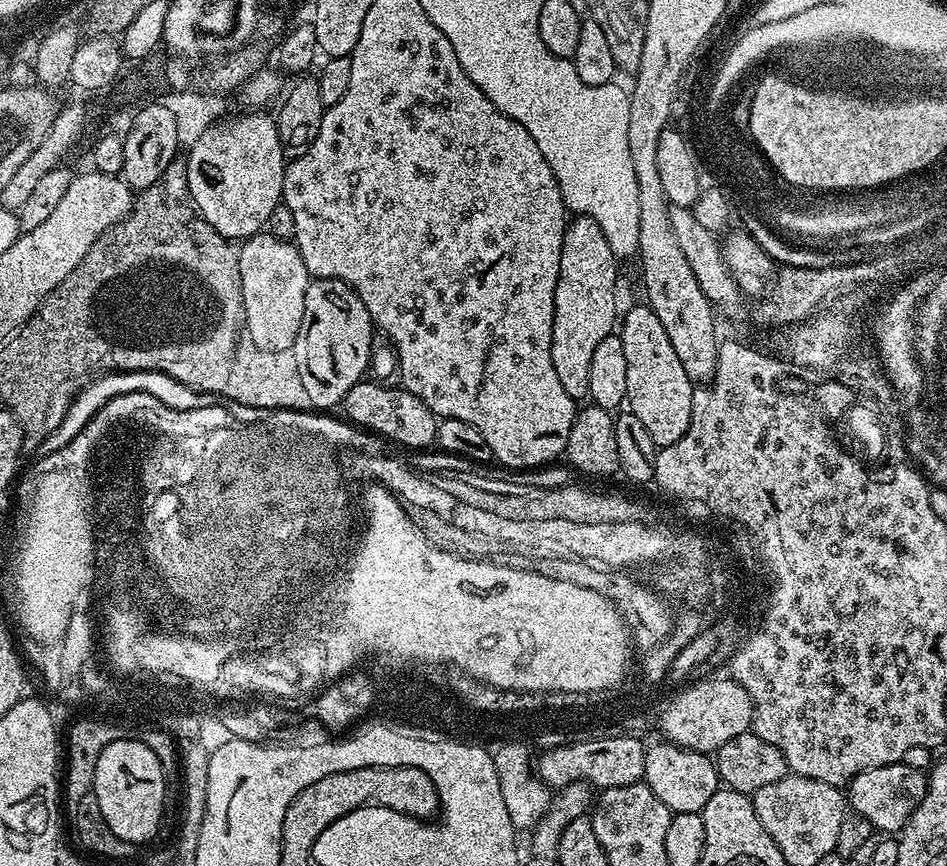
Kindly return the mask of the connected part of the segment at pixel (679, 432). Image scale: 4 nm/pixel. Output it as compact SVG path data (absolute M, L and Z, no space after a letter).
M640 302L625 316L623 313L618 335L626 350L627 407L641 420L642 426L646 426L657 449L678 442L690 426L694 382L686 370L682 370L682 362L678 362L678 354L674 354L674 346L670 346L670 338L666 338L666 330L662 330L658 314L654 314L647 303Z

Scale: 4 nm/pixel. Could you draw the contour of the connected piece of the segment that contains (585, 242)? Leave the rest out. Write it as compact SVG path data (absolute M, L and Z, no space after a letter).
M576 216L573 221L573 224L571 221L564 230L562 258L560 259L560 273L558 274L558 286L554 290L552 365L554 366L554 374L558 374L558 382L562 382L562 390L566 390L566 394L570 394L570 398L572 400L584 402L588 400L588 391L590 390L590 358L594 354L594 349L598 346L598 342L602 342L602 338L613 335L614 329L618 324L618 312L616 316L616 267L618 267L618 261L616 256L610 250L610 242L606 242L606 234L602 234L602 226L598 226L598 222L594 222L594 218L590 218L589 216Z

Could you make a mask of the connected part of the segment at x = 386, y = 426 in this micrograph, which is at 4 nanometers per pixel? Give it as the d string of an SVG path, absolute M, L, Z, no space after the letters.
M361 382L348 391L342 401L342 408L348 411L347 419L353 425L372 434L393 440L396 444L405 444L408 448L424 450L437 443L436 429L438 417L421 400L410 394L402 386L385 386L383 383Z

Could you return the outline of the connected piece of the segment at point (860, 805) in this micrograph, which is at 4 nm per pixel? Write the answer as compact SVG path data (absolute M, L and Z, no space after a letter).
M903 763L887 764L857 774L847 785L846 800L851 811L868 819L873 829L884 834L896 834L903 829L927 792L928 777L923 771Z

